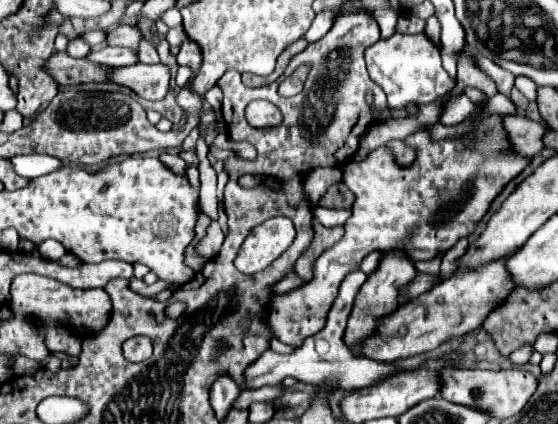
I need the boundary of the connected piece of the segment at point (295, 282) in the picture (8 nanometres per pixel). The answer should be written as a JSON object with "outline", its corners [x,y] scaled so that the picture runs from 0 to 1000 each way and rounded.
{"outline":[[[516,644],[516,649],[509,649],[498,667],[487,672],[487,686],[491,686],[491,691],[516,691],[516,686],[523,686],[523,682],[530,682],[530,677],[539,677],[548,665],[550,663],[530,653],[527,644]]]}

